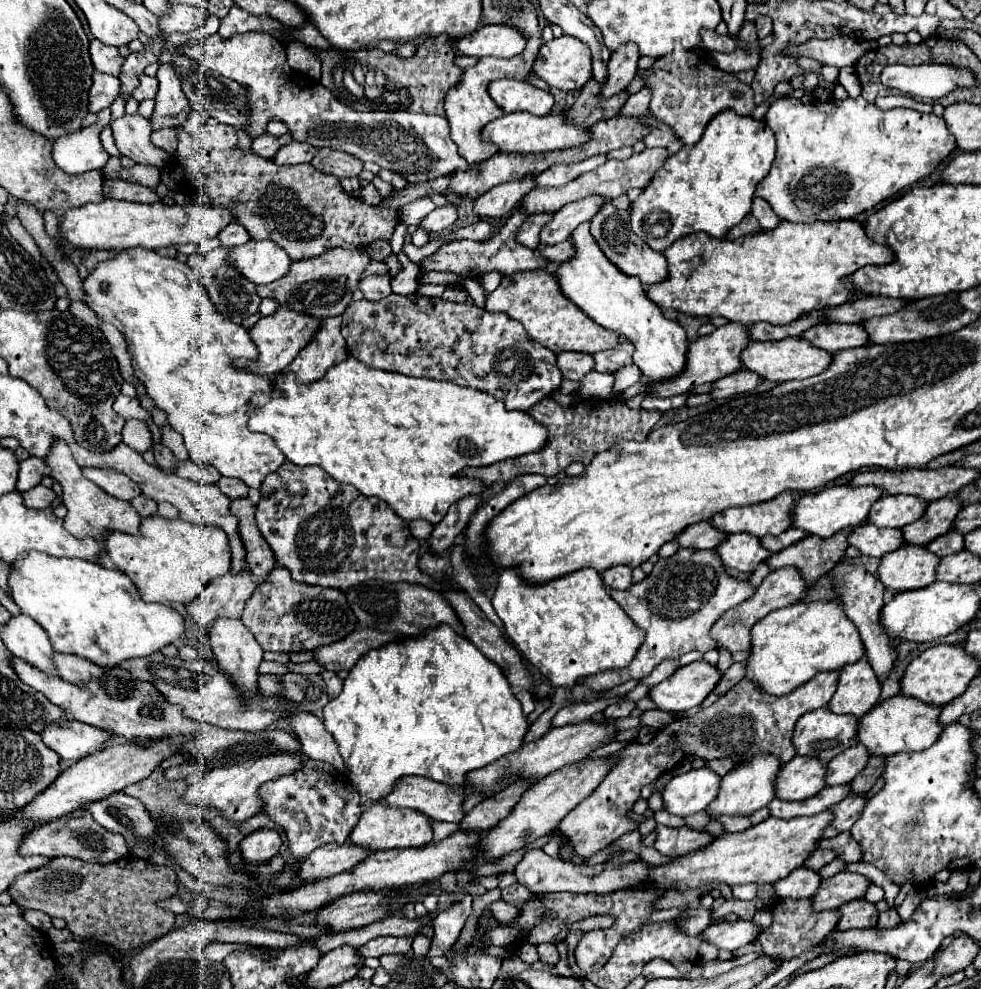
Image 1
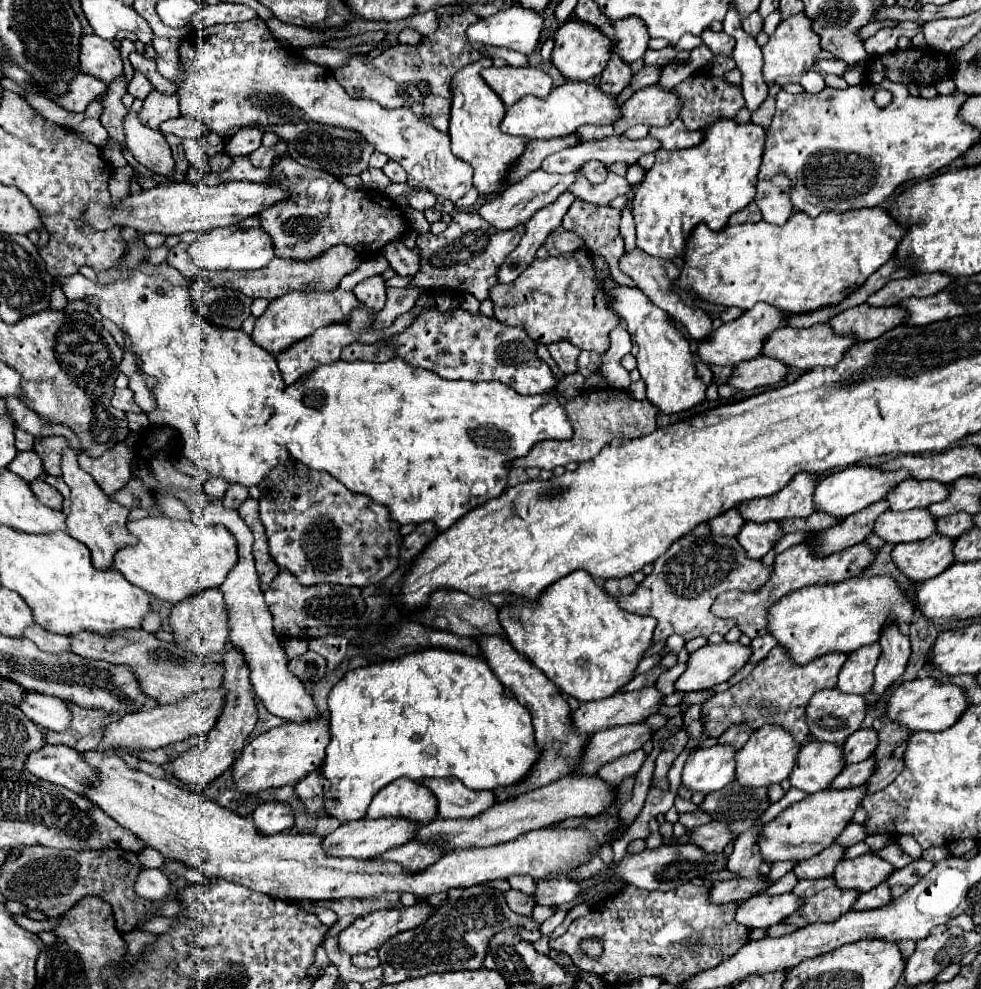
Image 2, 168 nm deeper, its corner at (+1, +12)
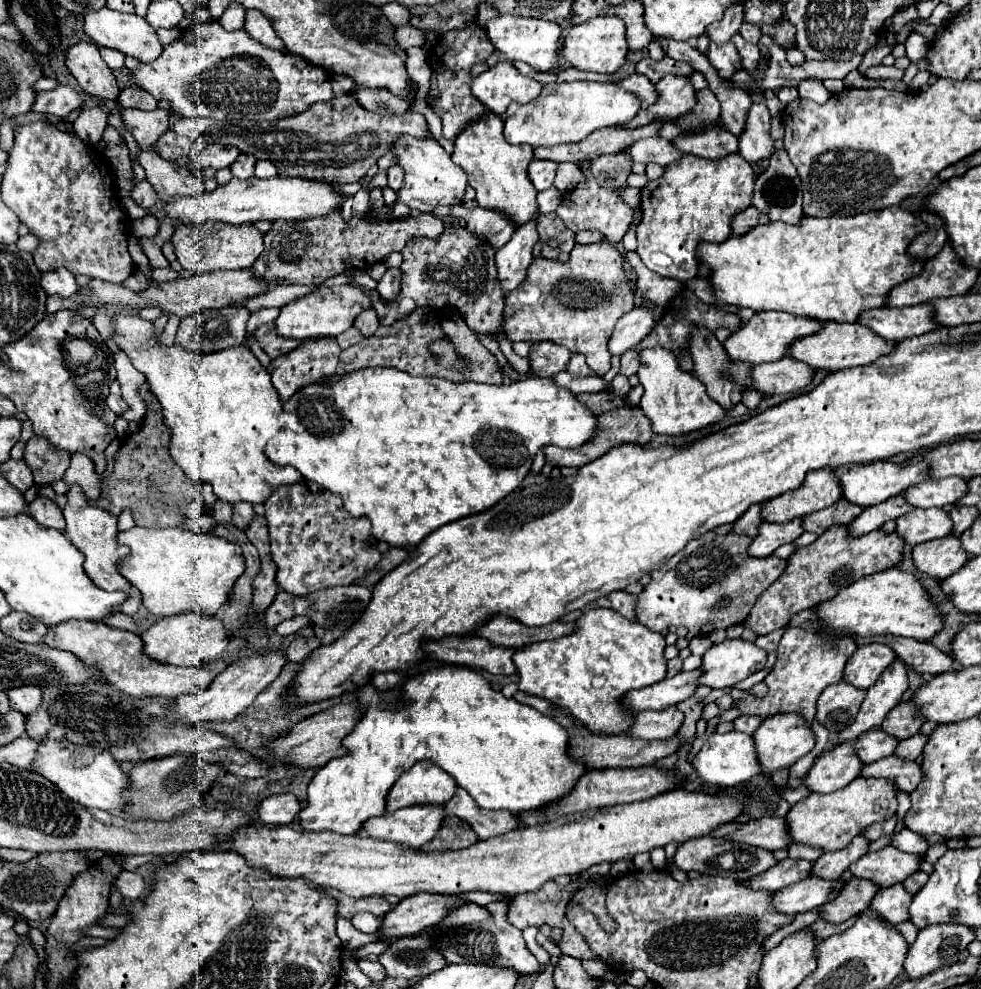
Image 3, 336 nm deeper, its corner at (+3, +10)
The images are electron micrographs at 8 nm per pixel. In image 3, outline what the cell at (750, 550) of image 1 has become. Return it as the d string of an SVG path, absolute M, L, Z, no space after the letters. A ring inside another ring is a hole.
M795 518L787 524L763 522L763 528L759 528L759 536L749 546L749 556L765 558L765 556L771 556L779 546L793 542L795 538L799 538L805 532L801 522L803 522L803 518Z

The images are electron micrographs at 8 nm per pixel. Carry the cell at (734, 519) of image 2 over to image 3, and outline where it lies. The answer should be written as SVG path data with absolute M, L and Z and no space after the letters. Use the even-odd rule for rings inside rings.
M753 504L743 518L739 518L735 524L733 524L733 532L739 532L739 534L745 534L749 538L755 538L759 534L759 524L763 522L761 518L761 504Z

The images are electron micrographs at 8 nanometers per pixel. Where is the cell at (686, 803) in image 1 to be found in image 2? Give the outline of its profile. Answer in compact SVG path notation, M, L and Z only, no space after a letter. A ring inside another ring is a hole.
M715 744L705 750L689 754L681 784L691 792L715 792L733 780L735 774L735 750L731 746Z

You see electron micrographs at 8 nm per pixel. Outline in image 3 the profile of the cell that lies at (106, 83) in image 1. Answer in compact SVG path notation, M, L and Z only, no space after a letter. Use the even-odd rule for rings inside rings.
M59 86L51 92L39 92L33 104L33 112L65 118L69 112L81 106L81 94L71 86Z

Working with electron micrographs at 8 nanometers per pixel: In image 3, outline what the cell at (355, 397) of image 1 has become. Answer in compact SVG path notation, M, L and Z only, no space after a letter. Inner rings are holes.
M365 368L363 372L351 372L347 376L337 376L325 384L313 384L313 386L301 388L295 396L291 396L291 400L287 400L283 404L281 420L283 420L283 432L279 432L279 436L275 436L267 444L267 448L265 448L267 458L277 466L297 468L305 480L311 480L311 482L319 484L321 488L337 494L343 500L343 508L351 516L355 516L355 518L365 516L371 522L373 538L383 540L389 546L397 546L397 548L417 546L427 534L431 534L439 526L445 526L449 522L455 522L465 516L473 516L473 514L493 508L499 500L503 500L515 488L519 488L519 484L531 470L535 454L541 448L551 446L551 444L561 446L561 448L579 448L579 446L587 444L589 440L593 440L597 434L597 414L593 410L589 410L583 402L579 402L571 390L557 386L551 378L529 376L525 380L505 382L501 386L475 384L475 382L455 384L455 382L449 382L443 378L413 378L407 372L399 372L393 368Z

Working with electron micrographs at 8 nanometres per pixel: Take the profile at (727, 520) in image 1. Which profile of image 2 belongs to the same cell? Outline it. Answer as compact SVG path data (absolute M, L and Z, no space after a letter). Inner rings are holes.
M797 474L785 490L769 498L755 498L749 502L737 504L739 514L751 522L767 522L767 520L783 520L783 518L803 518L813 512L813 490L815 482L811 474Z

